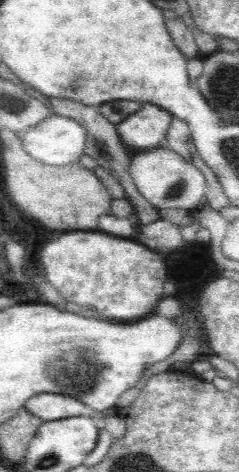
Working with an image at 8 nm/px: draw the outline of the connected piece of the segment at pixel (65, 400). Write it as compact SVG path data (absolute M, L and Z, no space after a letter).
M40 393L26 401L24 410L44 423L79 417L84 415L84 411L88 411L88 408L85 403L77 401L74 397L58 393Z

